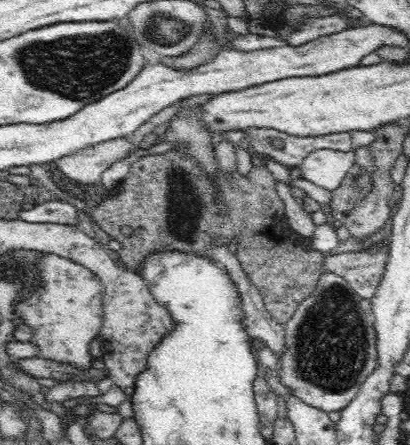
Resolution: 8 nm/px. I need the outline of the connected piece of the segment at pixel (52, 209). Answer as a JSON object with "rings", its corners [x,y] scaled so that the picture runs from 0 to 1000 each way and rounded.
{"rings":[[[95,454],[76,472],[51,472],[46,492],[66,501],[134,501],[183,512],[198,503],[190,470],[159,454]]]}

